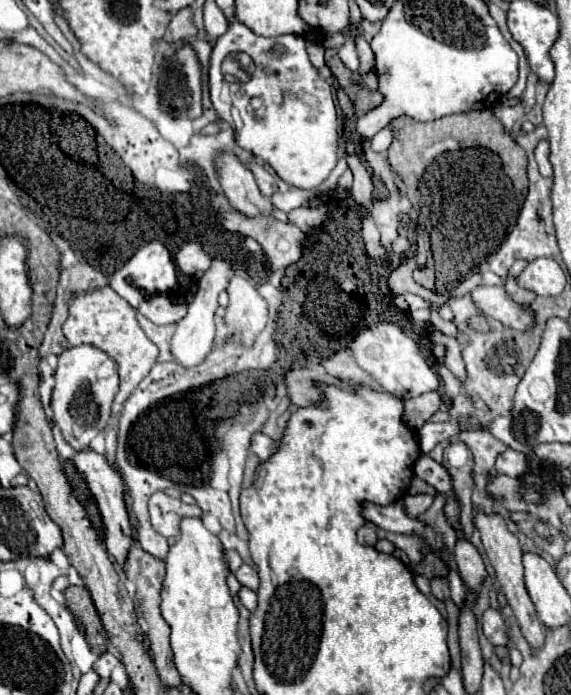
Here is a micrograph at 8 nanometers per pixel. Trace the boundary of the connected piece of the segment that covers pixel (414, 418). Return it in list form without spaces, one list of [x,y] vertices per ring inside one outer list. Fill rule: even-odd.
[[[437,391],[424,393],[418,397],[411,398],[405,402],[405,420],[413,426],[413,428],[421,428],[421,424],[425,420],[431,418],[431,414],[437,412],[440,408],[441,396]]]

